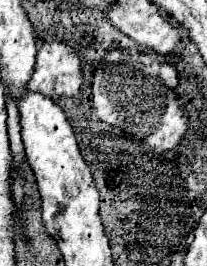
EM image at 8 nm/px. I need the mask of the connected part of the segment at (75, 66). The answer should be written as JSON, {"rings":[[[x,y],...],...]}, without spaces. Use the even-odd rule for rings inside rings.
{"rings":[[[41,33],[41,45],[33,75],[25,85],[29,91],[39,91],[47,97],[65,95],[77,99],[83,83],[81,57],[75,47],[67,45],[51,33]]]}

